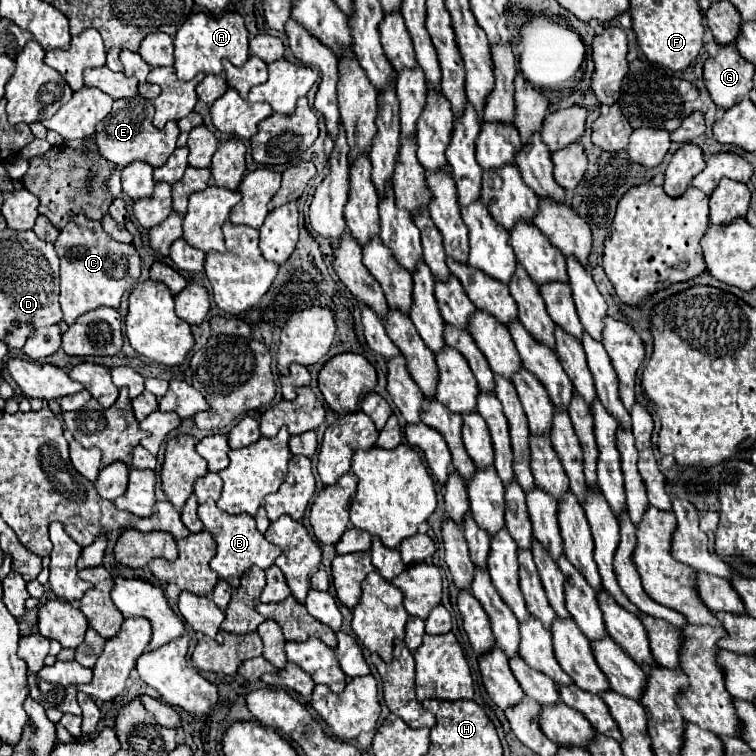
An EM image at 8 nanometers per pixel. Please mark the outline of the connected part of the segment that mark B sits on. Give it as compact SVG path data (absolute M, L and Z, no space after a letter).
M214 500L210 502L204 502L198 506L198 518L202 520L204 528L214 536L218 548L216 548L216 556L210 560L210 568L216 570L216 574L230 582L234 588L238 586L238 580L240 576L244 574L244 570L252 568L252 566L258 566L262 570L270 568L274 564L274 560L278 558L278 554L282 550L278 550L278 546L270 544L258 530L256 530L256 520L248 514L238 514L238 516L232 516L232 514L226 514L224 510L220 510L216 506Z

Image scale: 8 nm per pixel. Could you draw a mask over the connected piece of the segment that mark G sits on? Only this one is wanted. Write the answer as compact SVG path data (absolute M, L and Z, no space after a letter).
M718 46L714 58L704 62L704 82L712 100L720 108L730 108L752 90L754 66L746 62L734 46Z

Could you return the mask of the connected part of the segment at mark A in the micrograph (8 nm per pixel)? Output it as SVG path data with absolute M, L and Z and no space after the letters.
M198 12L188 18L174 36L174 68L178 80L192 80L198 72L222 74L222 58L228 58L234 66L242 66L248 56L248 30L238 12L226 12L222 16Z

